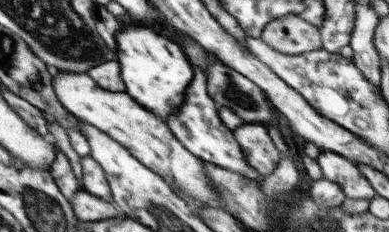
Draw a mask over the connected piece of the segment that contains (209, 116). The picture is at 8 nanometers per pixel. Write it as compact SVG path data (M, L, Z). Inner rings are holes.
M192 62L195 67L195 82L191 84L188 93L188 101L180 108L180 114L172 114L169 126L179 136L182 144L189 151L198 155L201 159L210 163L216 163L224 168L248 176L248 179L261 183L262 176L256 167L247 160L247 155L236 139L235 130L228 127L220 115L221 106L209 93L209 78L202 66Z

